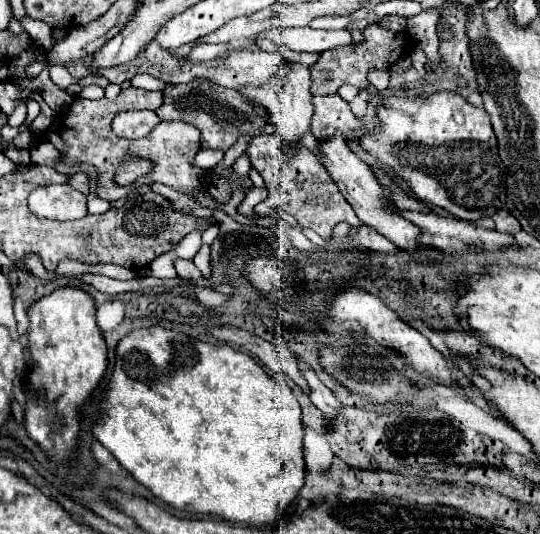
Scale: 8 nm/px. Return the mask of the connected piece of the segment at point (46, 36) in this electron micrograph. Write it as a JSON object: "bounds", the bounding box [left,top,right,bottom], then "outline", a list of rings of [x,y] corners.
{"bounds":[20,16,54,51],"outline":[[[29,16],[20,20],[24,30],[31,35],[34,43],[40,45],[44,51],[50,51],[54,44],[51,39],[51,27],[45,22],[34,20]]]}

